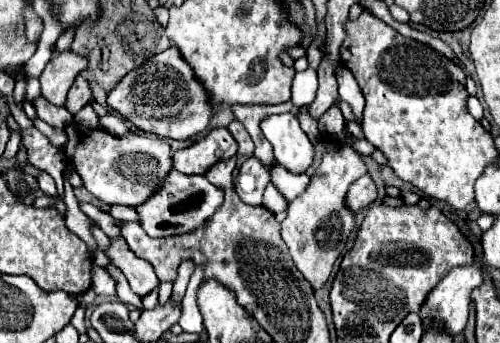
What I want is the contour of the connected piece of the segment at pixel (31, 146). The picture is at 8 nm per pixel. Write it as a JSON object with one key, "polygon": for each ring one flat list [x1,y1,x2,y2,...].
{"polygon":[[29,128,21,132,21,142,27,150,29,162,39,168,45,170,47,174,53,176,55,180,58,196,64,197,64,181,63,168,65,168,65,154,61,152,61,148,53,146,45,134,41,134,37,128]]}

